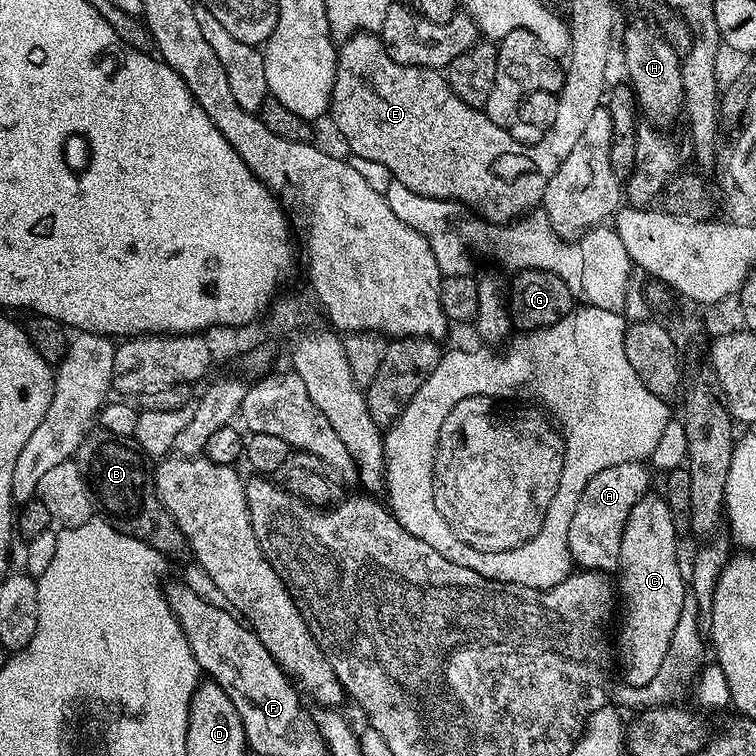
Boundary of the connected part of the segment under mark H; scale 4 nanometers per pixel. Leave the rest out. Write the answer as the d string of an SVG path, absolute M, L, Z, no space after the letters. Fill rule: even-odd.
M642 18L633 19L622 38L624 64L629 76L637 107L643 114L652 118L660 126L672 123L683 113L684 87L682 86L681 57L666 42L663 33L649 21Z

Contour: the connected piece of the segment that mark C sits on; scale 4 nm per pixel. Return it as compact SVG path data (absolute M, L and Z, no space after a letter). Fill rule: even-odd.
M649 494L643 496L630 510L630 518L622 534L620 547L620 567L618 577L618 596L625 600L624 617L619 617L620 637L614 640L614 660L618 665L618 676L623 683L630 686L645 686L653 680L654 674L663 668L666 650L678 625L678 616L682 611L683 598L686 593L686 577L681 568L682 558L676 553L678 537L674 522L670 518L670 506L666 506L663 495Z

